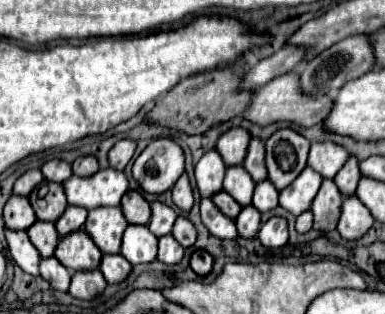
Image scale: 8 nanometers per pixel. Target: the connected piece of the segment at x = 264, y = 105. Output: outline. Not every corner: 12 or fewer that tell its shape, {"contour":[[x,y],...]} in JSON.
{"contour":[[299,73],[251,95],[243,117],[261,127],[291,121],[313,127],[331,97],[305,97]]}

